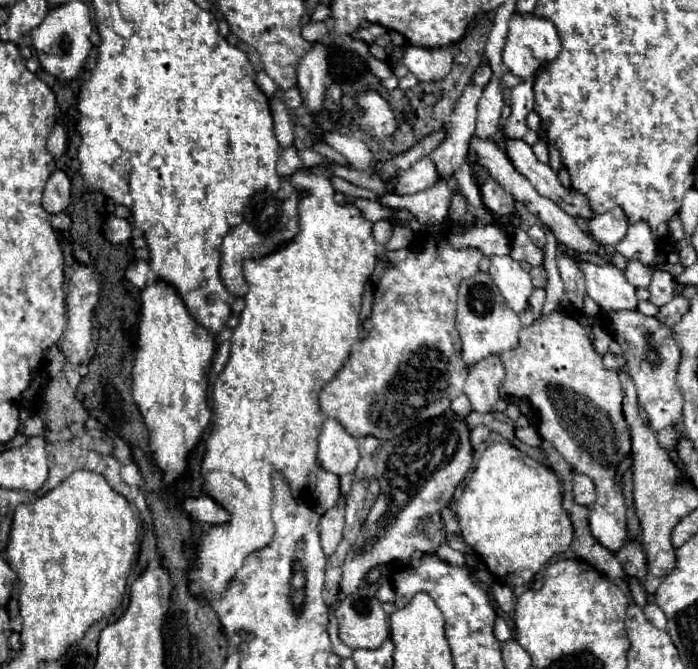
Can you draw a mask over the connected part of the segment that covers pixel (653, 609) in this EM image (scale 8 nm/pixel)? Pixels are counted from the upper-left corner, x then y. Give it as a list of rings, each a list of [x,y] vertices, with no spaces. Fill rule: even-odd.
[[[646,603],[642,611],[658,629],[666,629],[666,615],[662,613],[662,609],[656,603]]]

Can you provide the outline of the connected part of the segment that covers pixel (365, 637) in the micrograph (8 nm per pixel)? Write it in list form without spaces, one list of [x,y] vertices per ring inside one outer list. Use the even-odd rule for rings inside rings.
[[[360,587],[360,591],[354,591],[352,595],[346,595],[340,601],[340,607],[336,609],[336,619],[340,627],[340,641],[348,645],[350,649],[378,649],[390,635],[388,615],[382,609],[382,603],[376,599],[374,587]]]

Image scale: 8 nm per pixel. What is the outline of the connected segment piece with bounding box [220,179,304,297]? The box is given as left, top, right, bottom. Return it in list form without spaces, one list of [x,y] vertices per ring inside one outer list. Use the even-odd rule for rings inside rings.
[[[282,179],[282,187],[276,193],[256,193],[250,205],[244,211],[244,223],[234,227],[222,243],[222,263],[220,277],[226,289],[236,297],[236,289],[244,289],[238,295],[246,295],[246,281],[242,275],[242,263],[246,259],[260,259],[270,255],[278,247],[290,243],[298,233],[298,203],[304,197],[304,191],[292,187],[288,179]],[[240,285],[240,287],[238,287]]]

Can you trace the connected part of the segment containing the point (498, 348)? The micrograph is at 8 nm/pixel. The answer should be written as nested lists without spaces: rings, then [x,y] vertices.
[[[478,271],[474,277],[464,279],[458,289],[458,313],[456,313],[456,329],[462,341],[462,359],[466,367],[476,365],[480,359],[488,355],[500,355],[502,351],[510,351],[518,347],[518,333],[522,329],[520,317],[504,303],[498,287],[492,277],[484,271]]]

